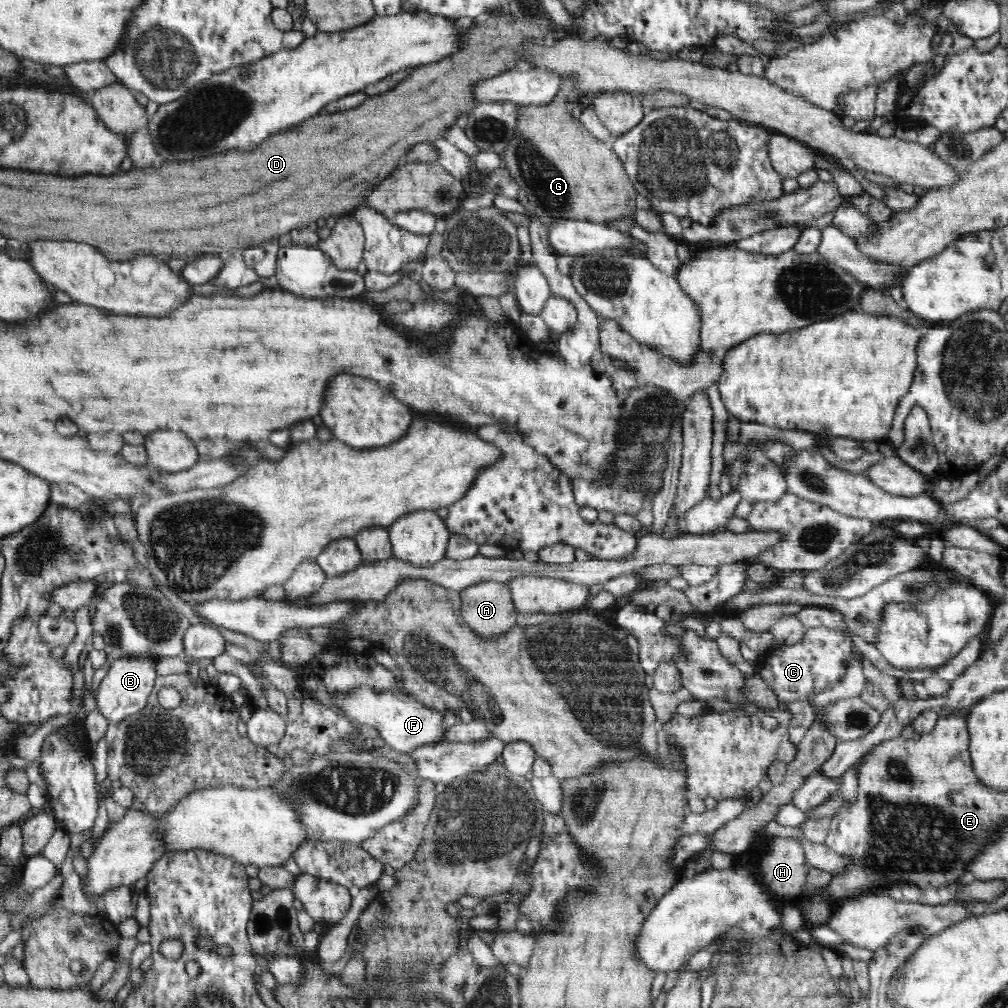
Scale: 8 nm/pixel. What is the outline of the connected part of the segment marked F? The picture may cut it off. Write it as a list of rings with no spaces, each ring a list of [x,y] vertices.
[[[360,687],[352,689],[351,693],[340,693],[339,697],[332,697],[332,700],[354,723],[378,729],[380,736],[396,752],[408,753],[424,745],[440,744],[444,733],[450,730],[444,726],[443,712],[424,706],[401,689],[378,693],[376,689]]]

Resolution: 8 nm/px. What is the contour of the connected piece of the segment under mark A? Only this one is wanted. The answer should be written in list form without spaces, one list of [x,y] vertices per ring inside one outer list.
[[[480,582],[461,592],[461,616],[476,635],[491,639],[506,634],[514,626],[519,615],[513,607],[510,587],[506,583]]]

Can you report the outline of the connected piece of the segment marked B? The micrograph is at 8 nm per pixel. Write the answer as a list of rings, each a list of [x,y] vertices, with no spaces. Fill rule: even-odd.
[[[148,657],[120,658],[110,666],[95,694],[96,706],[109,725],[119,725],[127,716],[136,714],[146,706],[157,675],[156,662]]]

